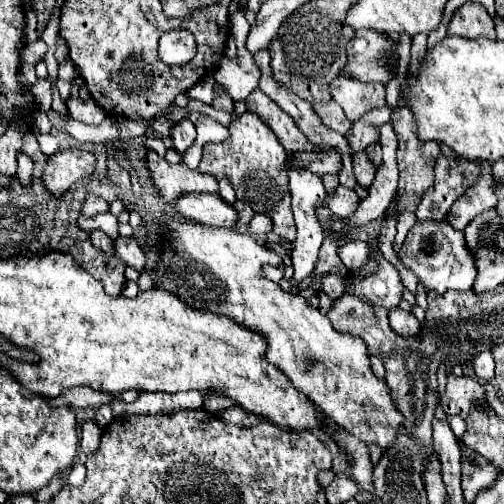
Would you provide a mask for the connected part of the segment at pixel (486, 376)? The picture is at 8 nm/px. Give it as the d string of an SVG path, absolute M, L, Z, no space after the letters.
M484 351L474 359L474 371L476 371L478 379L482 379L486 383L494 381L494 357L490 351Z

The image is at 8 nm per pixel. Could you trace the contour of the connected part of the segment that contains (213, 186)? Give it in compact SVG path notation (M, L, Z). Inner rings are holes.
M154 151L146 153L146 167L152 173L152 185L164 203L172 203L184 191L218 191L218 183L212 175L202 175L198 169L192 171L182 163L172 165Z

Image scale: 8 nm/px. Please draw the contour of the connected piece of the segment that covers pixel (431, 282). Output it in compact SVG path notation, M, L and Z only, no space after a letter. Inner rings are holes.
M418 221L406 235L406 241L402 245L402 263L410 267L416 277L432 291L444 293L448 289L456 291L468 291L472 289L476 277L478 277L478 265L476 257L466 245L464 233L454 229L446 221Z

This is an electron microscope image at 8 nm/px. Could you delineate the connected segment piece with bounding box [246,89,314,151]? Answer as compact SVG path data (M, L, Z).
M256 89L246 99L246 109L254 115L258 115L280 139L286 151L314 151L314 147L308 143L308 139L302 135L302 131L296 127L292 117L284 113L266 93Z

